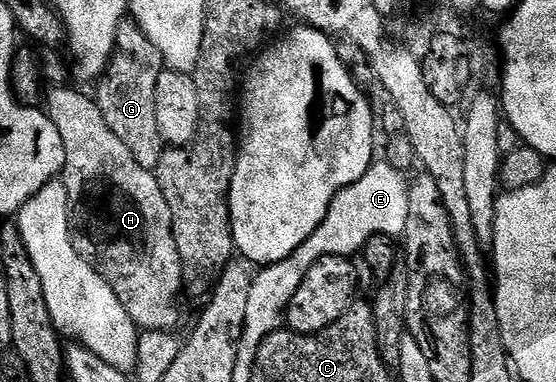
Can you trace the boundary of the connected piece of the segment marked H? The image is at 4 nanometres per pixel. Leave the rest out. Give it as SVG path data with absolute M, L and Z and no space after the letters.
M69 85L50 88L43 101L44 112L48 113L51 123L55 123L59 139L63 141L63 184L69 200L69 240L73 242L73 250L108 283L111 291L115 291L119 303L123 303L123 311L127 311L138 330L176 330L181 317L177 296L183 293L183 274L173 238L171 207L167 207L167 199L163 199L157 174L135 163L135 155L131 155L116 138L115 131L107 127L107 119L103 119L96 100L73 88Z

